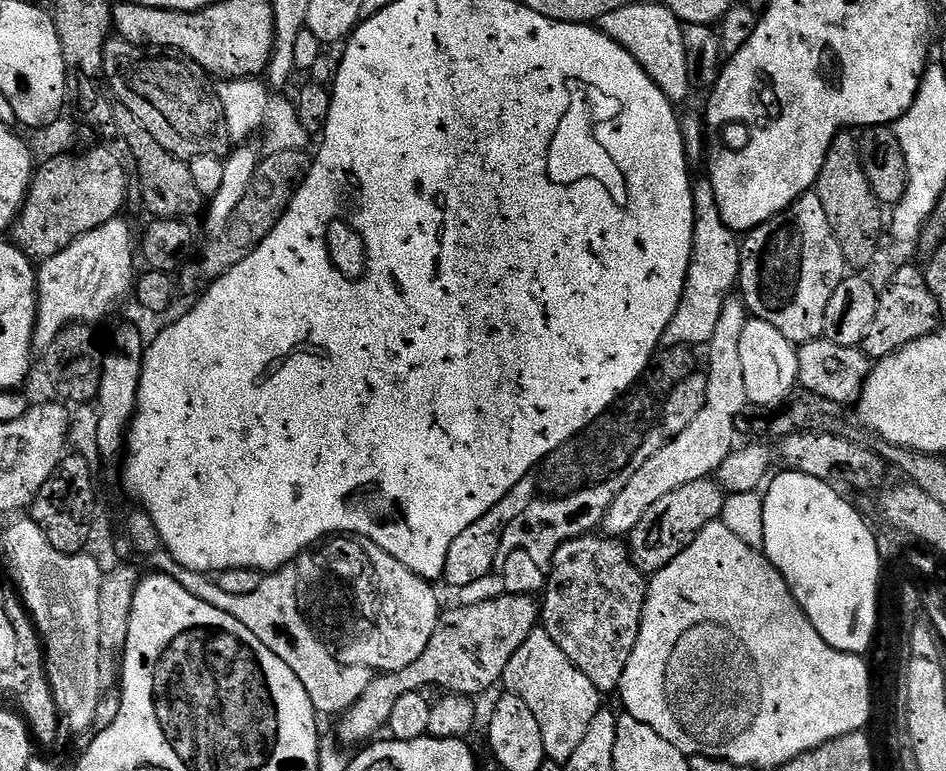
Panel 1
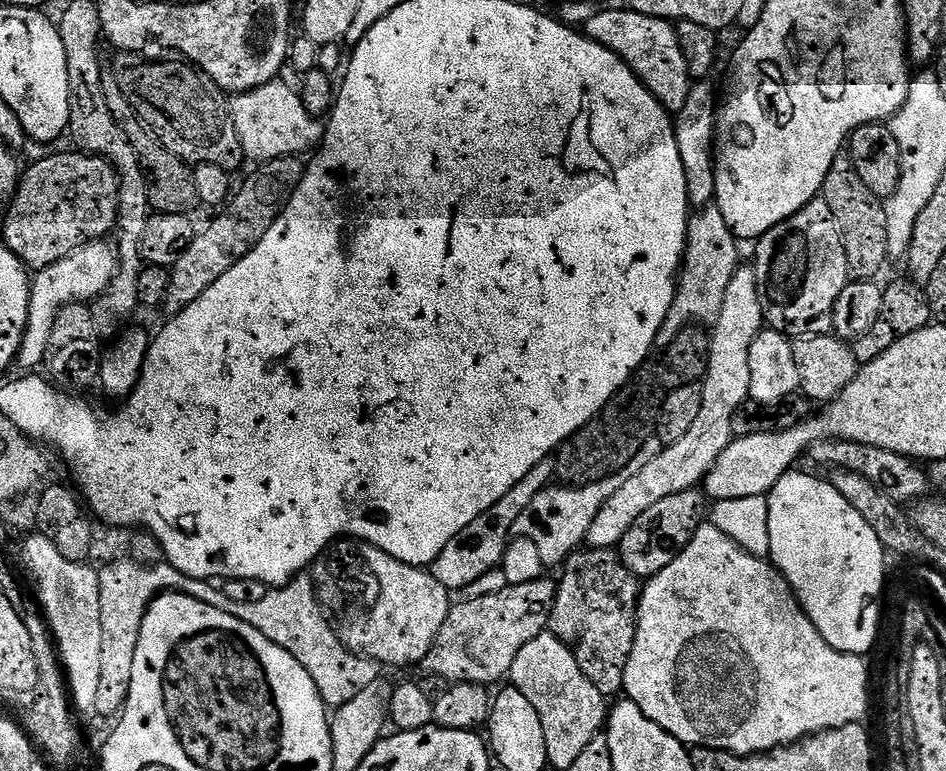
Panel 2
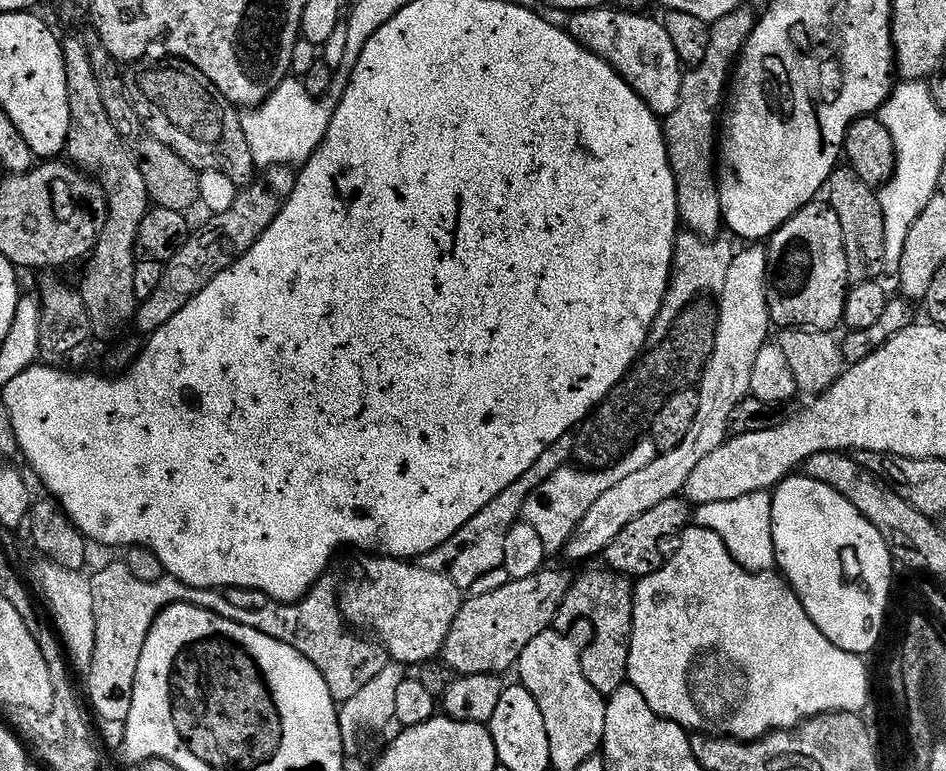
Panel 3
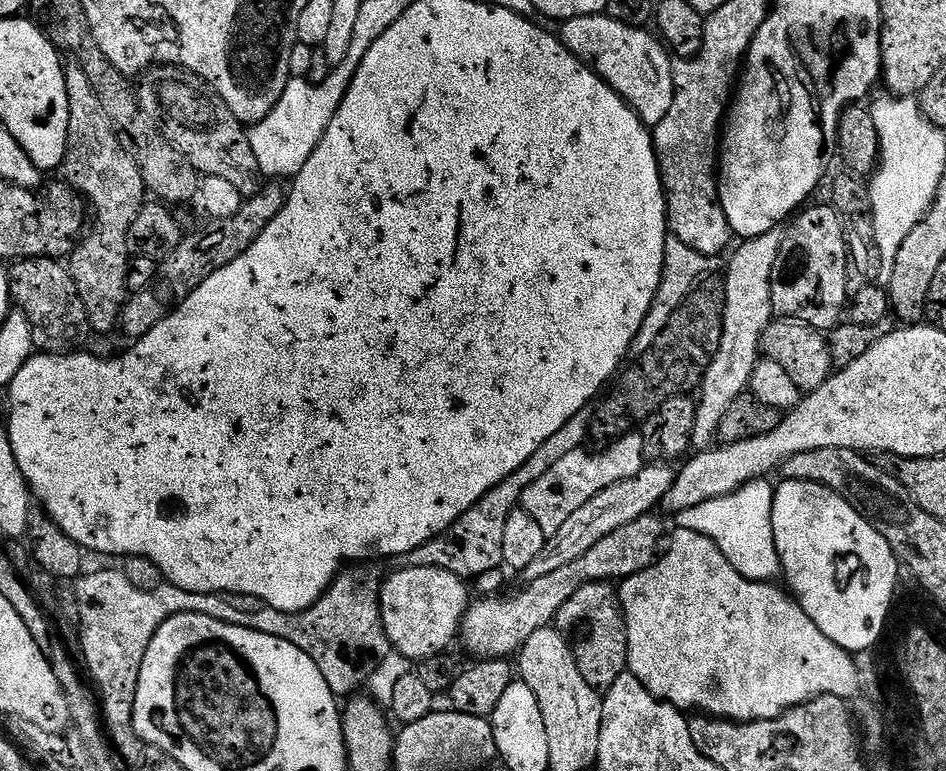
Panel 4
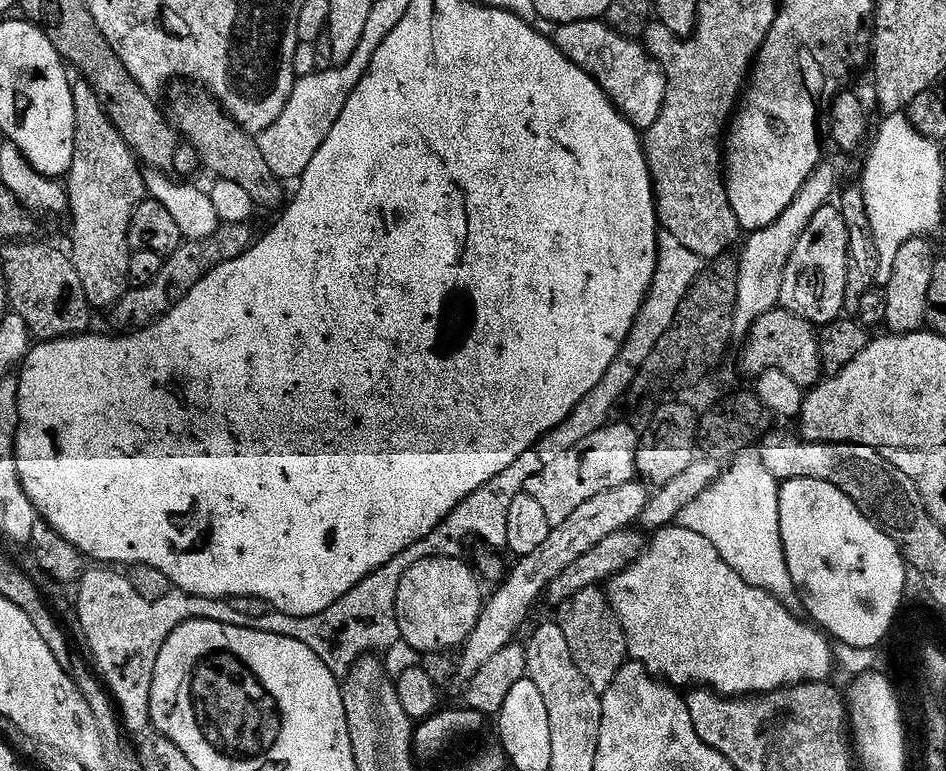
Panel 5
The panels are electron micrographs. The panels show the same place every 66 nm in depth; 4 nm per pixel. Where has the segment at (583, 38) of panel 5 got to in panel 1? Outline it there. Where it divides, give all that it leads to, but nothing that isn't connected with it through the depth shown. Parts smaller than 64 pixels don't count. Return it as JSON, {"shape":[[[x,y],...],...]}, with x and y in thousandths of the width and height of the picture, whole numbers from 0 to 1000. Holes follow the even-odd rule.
{"shape":[[[670,3],[666,8],[658,8],[658,13],[641,18],[641,23],[634,26],[632,35],[671,75],[674,86],[679,86],[679,91],[687,96],[696,117],[700,117],[700,122],[704,122],[704,127],[709,130],[711,136],[719,137],[727,121],[733,118],[734,113],[729,109],[729,100],[726,96],[724,32],[707,10],[696,3],[689,5]]]}

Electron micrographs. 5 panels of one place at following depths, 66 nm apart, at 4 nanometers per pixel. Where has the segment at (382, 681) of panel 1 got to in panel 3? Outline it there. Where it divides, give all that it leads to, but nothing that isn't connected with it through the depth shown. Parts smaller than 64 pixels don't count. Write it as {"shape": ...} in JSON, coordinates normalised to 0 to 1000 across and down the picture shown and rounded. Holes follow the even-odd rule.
{"shape":[[[572,739],[560,750],[538,752],[535,760],[508,773],[496,772],[484,796],[467,842],[467,861],[475,873],[487,877],[534,874],[550,860],[552,843],[587,811],[588,792],[600,769],[601,748]]]}

